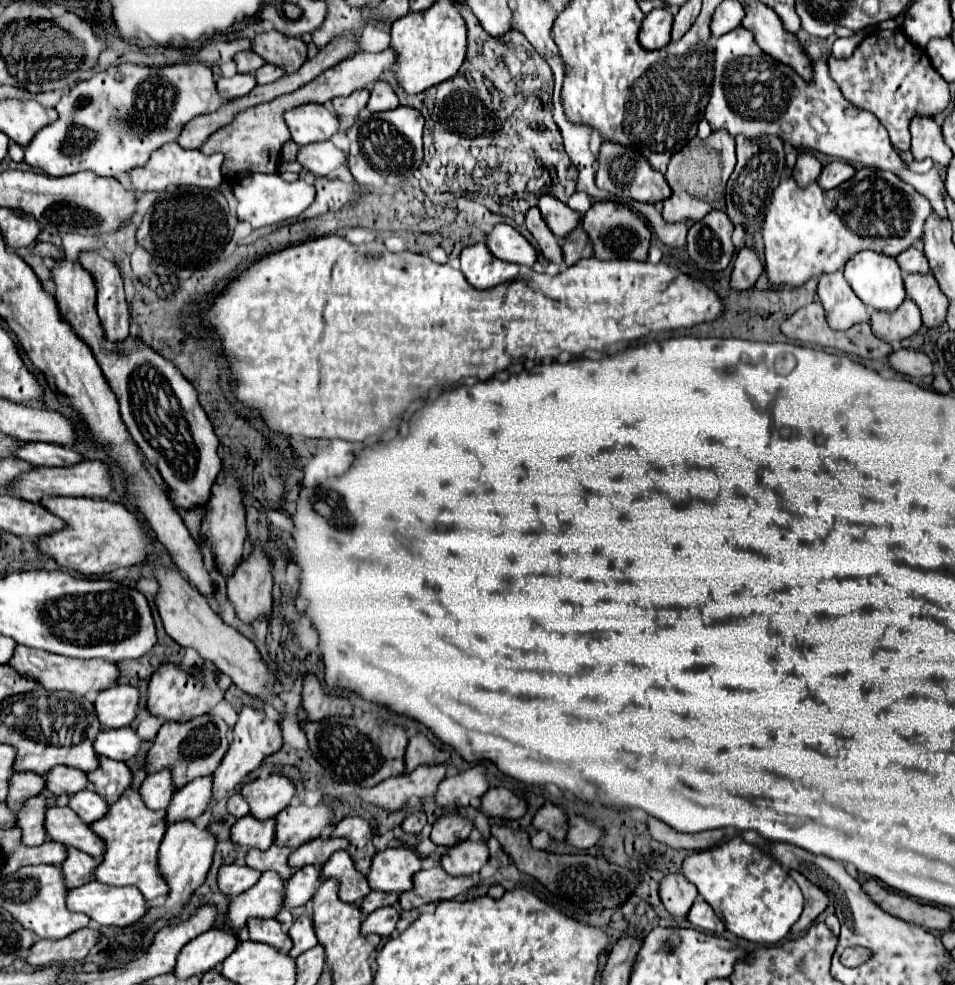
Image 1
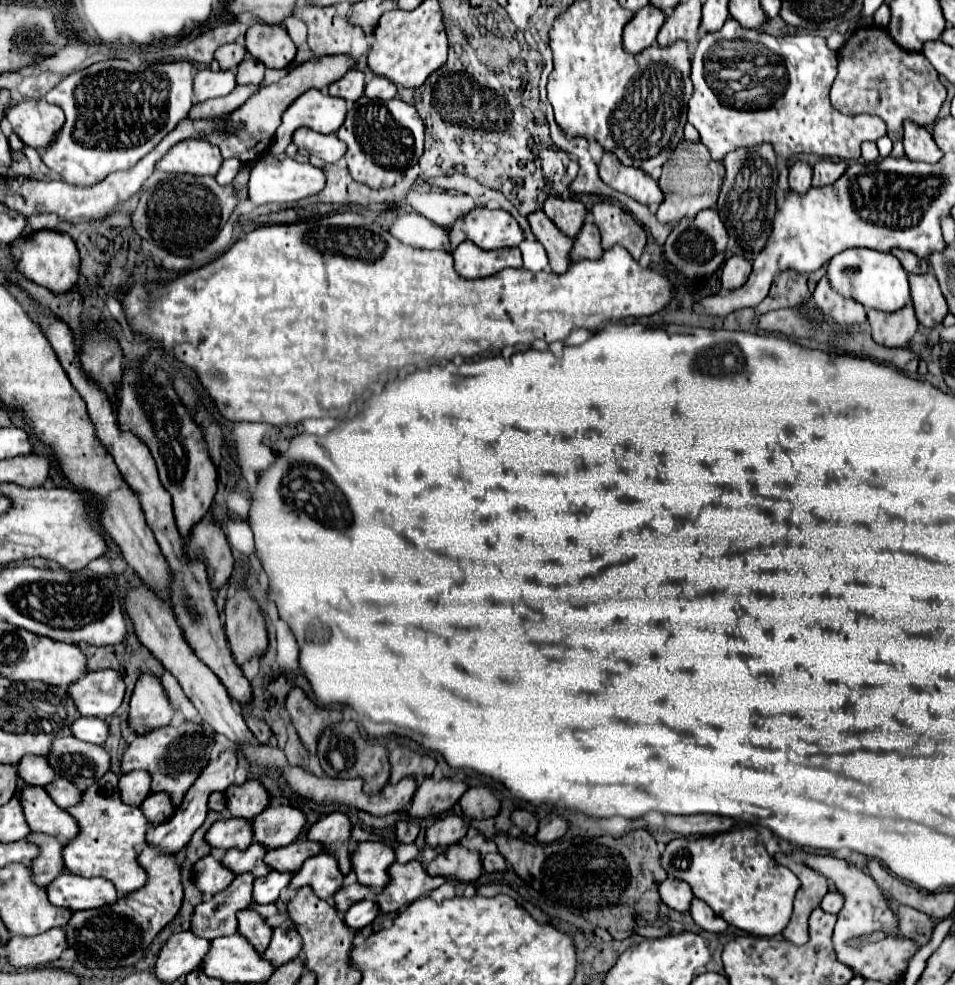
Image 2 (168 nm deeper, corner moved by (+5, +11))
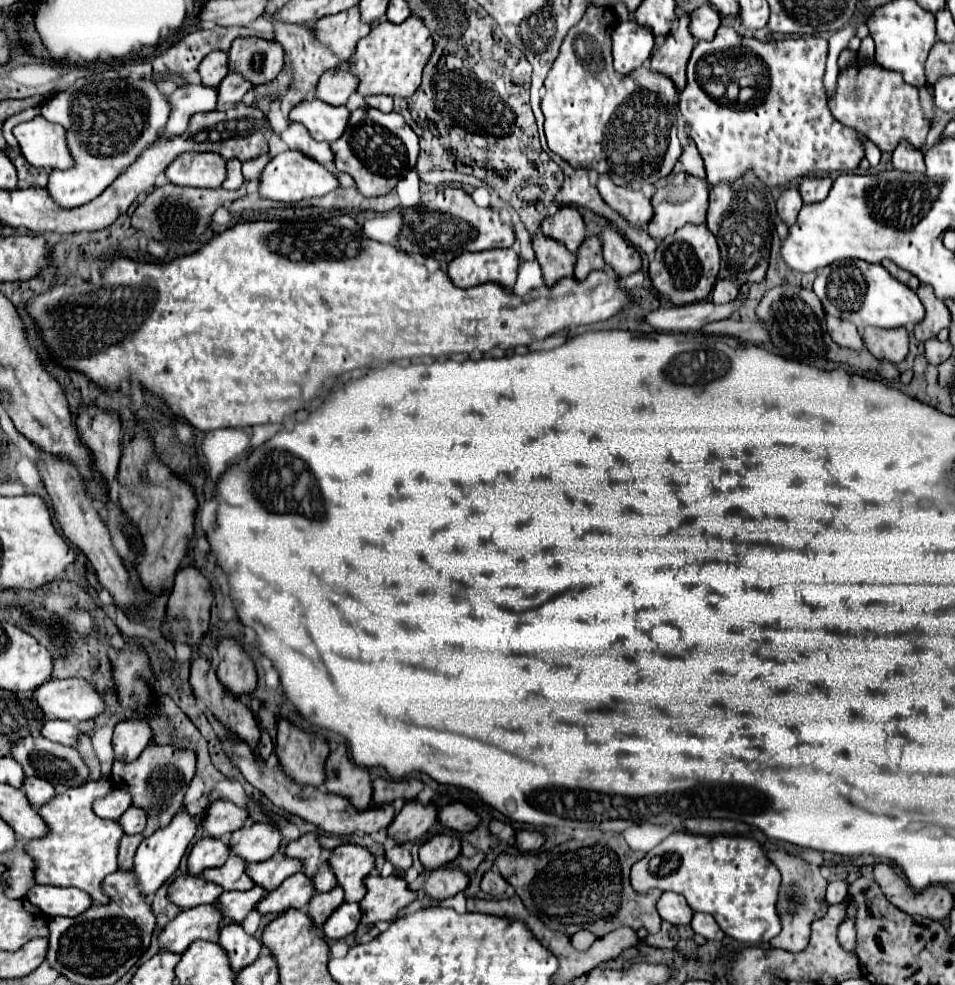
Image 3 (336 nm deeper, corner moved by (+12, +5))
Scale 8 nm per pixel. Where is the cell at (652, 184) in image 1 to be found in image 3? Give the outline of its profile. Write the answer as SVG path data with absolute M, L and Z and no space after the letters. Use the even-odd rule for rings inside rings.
M607 174L599 176L597 190L599 190L601 198L615 212L623 214L623 218L627 218L627 222L631 222L631 226L639 226L641 230L647 228L647 224L653 216L653 208L651 208L651 200L641 190L629 190L629 188L615 186Z

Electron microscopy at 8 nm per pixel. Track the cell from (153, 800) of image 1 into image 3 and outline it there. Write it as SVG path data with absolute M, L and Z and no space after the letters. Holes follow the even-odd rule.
M113 790L111 794L93 802L93 812L105 820L117 820L131 806L131 796L125 790Z

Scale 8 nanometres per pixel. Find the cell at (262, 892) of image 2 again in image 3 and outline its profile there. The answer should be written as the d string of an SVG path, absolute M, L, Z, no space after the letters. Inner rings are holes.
M255 886L247 892L223 892L215 906L219 910L219 914L227 920L233 920L237 924L243 922L243 918L253 910L253 906L265 896L265 890Z

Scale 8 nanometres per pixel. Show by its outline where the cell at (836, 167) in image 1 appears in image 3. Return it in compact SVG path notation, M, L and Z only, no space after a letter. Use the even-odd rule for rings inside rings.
M803 178L803 182L799 184L799 194L803 198L803 204L825 200L831 190L831 184L833 184L831 178Z

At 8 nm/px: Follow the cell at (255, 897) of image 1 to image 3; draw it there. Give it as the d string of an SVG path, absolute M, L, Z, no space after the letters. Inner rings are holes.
M215 904L181 910L159 934L159 950L183 954L193 940L215 940L219 922L221 914L215 910Z

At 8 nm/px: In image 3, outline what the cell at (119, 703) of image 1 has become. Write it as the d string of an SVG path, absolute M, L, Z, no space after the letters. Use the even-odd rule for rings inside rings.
M51 678L35 688L29 698L41 706L47 720L67 720L75 724L95 718L105 708L101 694L89 682L79 678Z

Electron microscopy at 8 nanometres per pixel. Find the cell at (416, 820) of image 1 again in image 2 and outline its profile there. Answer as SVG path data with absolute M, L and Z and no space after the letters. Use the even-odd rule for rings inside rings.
M400 820L396 822L396 838L398 842L404 842L404 844L410 844L416 840L418 836L418 820Z

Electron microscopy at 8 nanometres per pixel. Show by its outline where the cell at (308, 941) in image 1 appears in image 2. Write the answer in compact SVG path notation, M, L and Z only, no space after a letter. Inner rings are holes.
M286 918L278 928L274 928L274 936L268 950L264 952L264 958L274 966L282 966L302 952L300 944L302 938L298 936L298 932L294 932L294 924L290 924L290 918Z

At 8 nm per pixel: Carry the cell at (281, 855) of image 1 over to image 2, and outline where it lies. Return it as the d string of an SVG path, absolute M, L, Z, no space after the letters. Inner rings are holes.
M250 844L250 848L246 850L238 850L238 848L230 848L226 852L226 856L222 858L222 864L226 868L230 868L234 874L244 874L244 872L252 872L256 878L266 876L272 872L272 868L264 862L264 854L266 848L262 848L260 844Z

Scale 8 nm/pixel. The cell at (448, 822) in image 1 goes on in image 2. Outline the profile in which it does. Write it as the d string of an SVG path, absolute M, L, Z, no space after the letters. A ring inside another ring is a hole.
M456 814L440 816L428 830L426 830L426 842L430 846L450 846L464 838L468 826L466 822Z

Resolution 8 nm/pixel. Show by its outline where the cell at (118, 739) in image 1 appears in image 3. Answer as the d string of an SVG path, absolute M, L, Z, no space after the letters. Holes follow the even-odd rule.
M45 720L43 722L43 730L39 732L43 738L51 740L51 742L59 742L65 746L75 746L79 730L77 726L73 726L71 722L63 722L63 720Z

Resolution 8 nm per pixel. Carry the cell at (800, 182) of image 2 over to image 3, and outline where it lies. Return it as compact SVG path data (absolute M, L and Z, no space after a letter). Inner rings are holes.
M789 188L781 194L781 198L777 200L777 214L779 218L787 224L787 226L793 226L799 210L801 210L803 202L801 202L801 196L799 196L799 190L797 188Z

